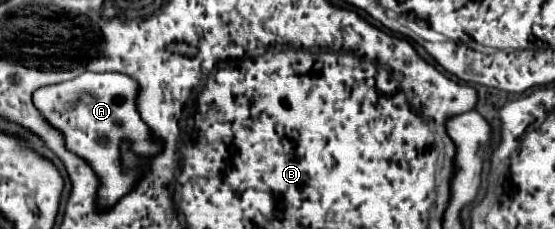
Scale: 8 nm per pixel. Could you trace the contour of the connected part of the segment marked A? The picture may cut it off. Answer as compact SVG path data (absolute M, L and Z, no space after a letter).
M82 73L72 81L46 85L32 93L34 107L46 117L48 125L60 129L66 149L82 157L90 169L94 169L100 183L96 191L96 205L100 209L116 205L116 201L134 189L136 179L142 177L142 169L124 169L120 151L122 141L128 141L134 155L142 159L162 153L162 141L152 137L150 127L138 113L138 93L138 83L122 73Z

